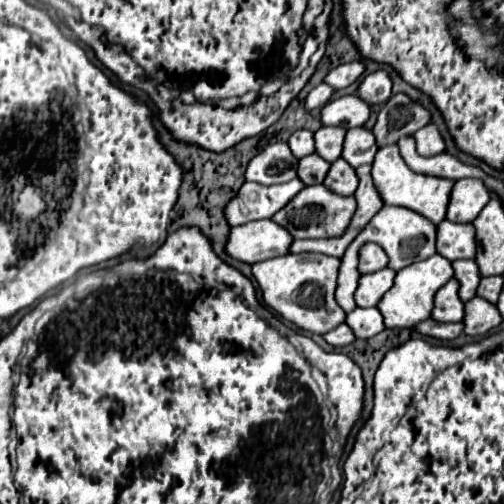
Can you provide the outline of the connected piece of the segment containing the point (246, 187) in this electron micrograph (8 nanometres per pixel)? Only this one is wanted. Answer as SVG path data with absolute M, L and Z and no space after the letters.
M292 179L284 185L258 185L258 183L244 183L238 195L228 203L226 207L226 219L232 227L244 225L248 221L258 219L270 219L274 213L278 213L300 189L306 185L300 179Z

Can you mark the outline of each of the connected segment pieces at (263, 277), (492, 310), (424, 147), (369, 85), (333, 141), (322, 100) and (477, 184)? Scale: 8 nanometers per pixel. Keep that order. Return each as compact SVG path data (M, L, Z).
M300 253L300 255L284 255L266 261L258 261L252 265L252 275L256 277L264 301L276 309L284 319L292 321L304 331L324 335L332 331L336 325L346 321L346 311L340 309L334 293L338 285L338 269L340 259L328 257L320 253Z
M474 297L466 303L466 315L464 315L464 333L466 335L486 335L494 327L502 323L500 311L490 301L484 301L482 297Z
M434 123L420 129L414 135L414 139L416 139L416 145L418 145L418 153L422 157L432 157L432 155L446 149L446 143L444 143L444 139L442 139L442 135L440 135L440 131L438 131L438 127Z
M384 69L366 75L358 89L358 95L370 105L384 103L390 97L390 93L392 93L392 79L390 79L390 73Z
M336 125L336 127L320 127L314 133L316 153L320 157L324 157L328 163L334 163L342 155L344 133L346 133L346 129L340 129L340 125Z
M320 83L318 87L314 87L310 91L310 95L306 97L306 109L316 109L316 107L324 107L330 97L334 95L334 89L328 83Z
M458 179L448 205L448 221L470 223L490 201L490 191L480 179Z

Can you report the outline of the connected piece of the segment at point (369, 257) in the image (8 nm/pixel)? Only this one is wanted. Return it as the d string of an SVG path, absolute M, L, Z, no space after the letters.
M366 243L360 249L360 273L372 273L378 269L388 267L388 255L376 245L376 243Z

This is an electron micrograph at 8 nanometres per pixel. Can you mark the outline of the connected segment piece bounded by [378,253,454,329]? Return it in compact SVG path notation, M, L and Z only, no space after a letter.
M438 253L428 257L428 261L418 261L416 265L408 265L408 269L398 271L394 279L394 287L378 303L378 309L384 317L384 325L388 329L394 329L394 327L414 327L420 321L426 321L432 315L436 291L442 285L446 285L452 277L454 277L452 263Z

